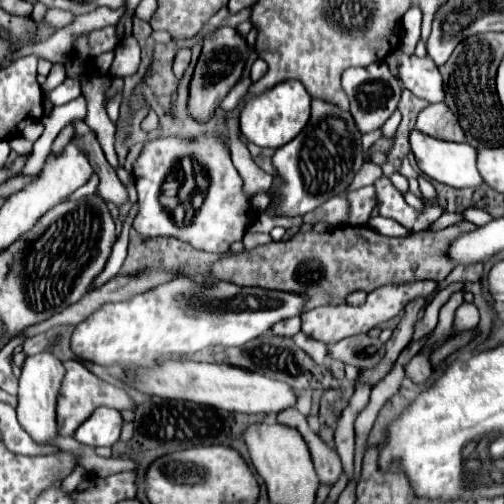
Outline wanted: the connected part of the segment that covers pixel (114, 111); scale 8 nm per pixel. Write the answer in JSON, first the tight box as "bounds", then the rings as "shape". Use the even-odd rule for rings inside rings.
{"bounds":[106,93,123,122],"shape":[[[117,93],[110,101],[107,103],[106,110],[107,114],[112,122],[116,122],[120,114],[120,105],[123,99],[123,93]]]}

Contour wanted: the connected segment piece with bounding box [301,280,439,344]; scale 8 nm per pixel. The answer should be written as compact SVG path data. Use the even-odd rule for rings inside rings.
M423 280L409 282L409 284L385 284L373 292L367 294L367 302L363 306L349 306L349 304L339 304L339 306L319 306L313 308L305 314L301 314L303 320L303 332L319 342L325 344L335 344L347 336L355 336L355 334L365 334L369 332L373 326L391 320L393 316L397 316L401 312L401 308L405 308L407 302L419 298L419 296L431 296L437 288L439 282L433 280Z

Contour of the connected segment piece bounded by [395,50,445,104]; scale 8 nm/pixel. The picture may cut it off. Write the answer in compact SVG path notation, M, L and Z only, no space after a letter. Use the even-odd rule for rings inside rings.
M395 50L401 56L401 84L411 90L415 96L429 104L445 100L443 80L431 58L405 56L401 50Z

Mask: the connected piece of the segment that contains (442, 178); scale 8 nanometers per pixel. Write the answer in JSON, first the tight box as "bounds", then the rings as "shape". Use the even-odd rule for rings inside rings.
{"bounds":[409,130,483,188],"shape":[[[411,130],[409,132],[409,146],[415,154],[417,166],[431,180],[437,180],[437,182],[453,186],[453,188],[475,188],[475,186],[483,184],[481,174],[477,172],[477,164],[475,164],[477,150],[473,150],[469,144],[465,144],[465,142],[443,142],[443,140],[431,138],[419,130]]]}

